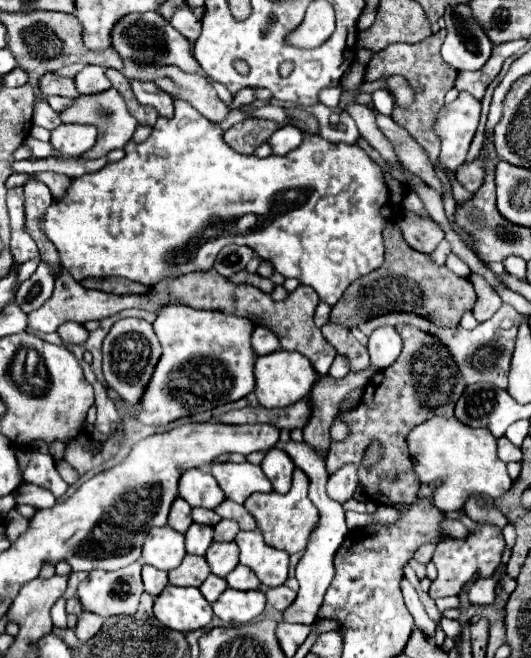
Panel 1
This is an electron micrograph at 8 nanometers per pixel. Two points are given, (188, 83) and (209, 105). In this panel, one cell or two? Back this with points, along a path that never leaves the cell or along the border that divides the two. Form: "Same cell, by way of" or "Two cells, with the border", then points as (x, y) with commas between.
Same cell, by way of (200, 92)

